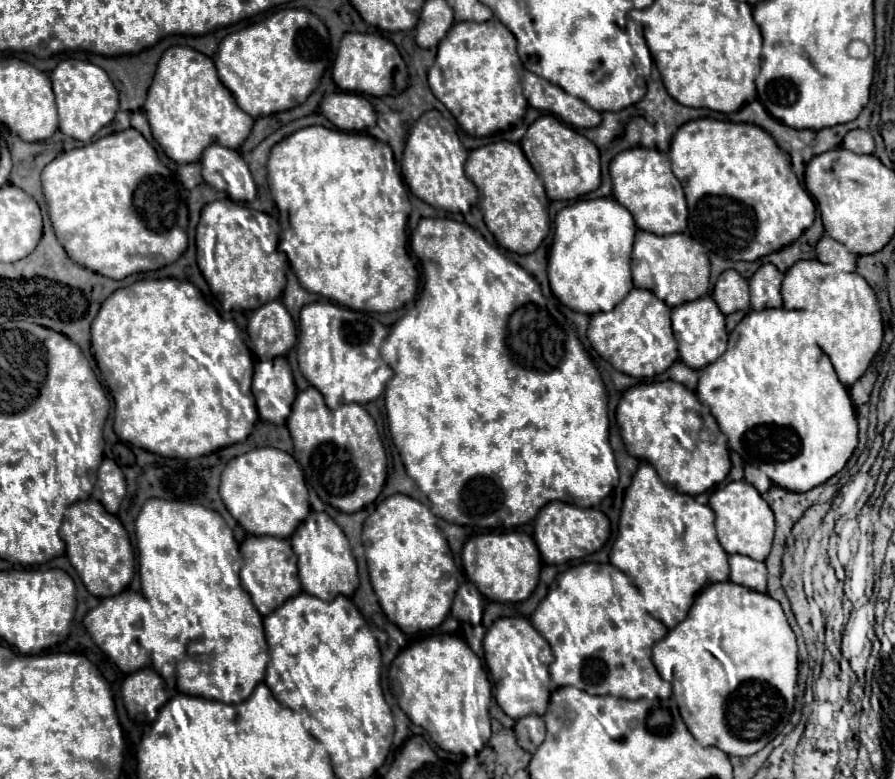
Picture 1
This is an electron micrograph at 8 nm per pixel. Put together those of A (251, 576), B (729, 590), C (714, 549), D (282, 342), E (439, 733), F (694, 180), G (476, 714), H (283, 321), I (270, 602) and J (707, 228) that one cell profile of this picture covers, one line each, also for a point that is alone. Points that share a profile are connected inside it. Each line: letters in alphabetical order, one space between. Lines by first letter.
A I
B
C
D H
E G
F J

